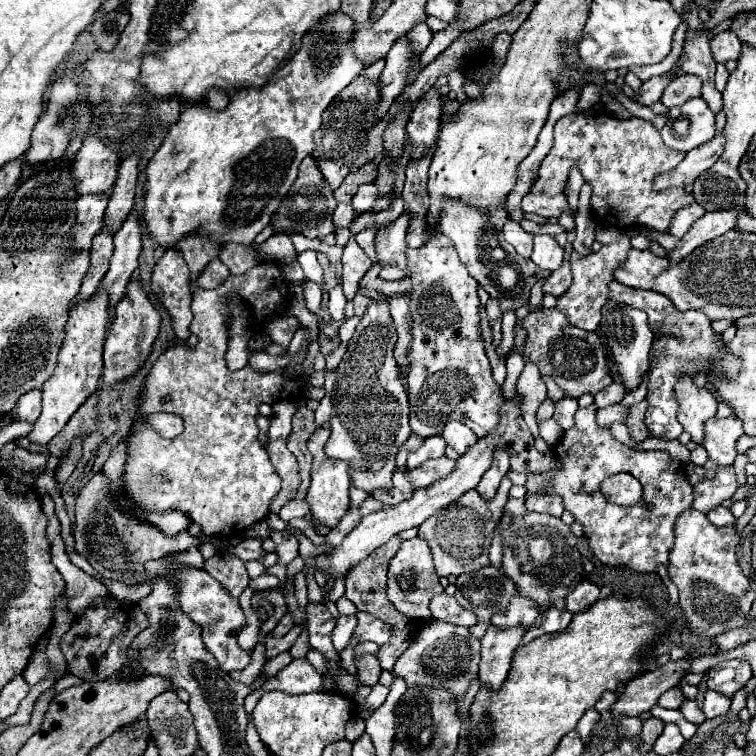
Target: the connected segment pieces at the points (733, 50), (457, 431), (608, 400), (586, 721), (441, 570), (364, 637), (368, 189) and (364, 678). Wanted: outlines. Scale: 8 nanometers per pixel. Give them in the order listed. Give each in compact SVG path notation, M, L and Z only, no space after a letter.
M721 32L711 40L711 54L715 62L725 64L727 60L737 60L741 56L741 40L735 40L731 32Z
M449 422L443 430L443 438L457 454L465 454L477 442L477 436L461 422Z
M619 382L609 384L609 388L605 388L603 392L599 392L595 396L595 408L603 408L609 404L617 404L623 398L623 388L619 388Z
M591 708L591 710L587 710L587 712L583 714L581 722L577 724L577 730L579 730L579 734L583 736L583 742L587 742L589 734L591 734L591 730L593 730L593 726L595 726L595 720L599 720L599 712L597 712L595 708Z
M505 476L497 490L497 496L493 500L487 500L485 504L479 504L477 490L465 492L455 504L449 504L447 508L443 508L443 512L437 512L419 526L419 536L429 542L435 572L439 576L459 576L463 572L475 572L489 566L489 546L493 540L493 530L503 516L503 506L507 502L507 492L511 486L511 480Z
M357 612L357 626L355 636L359 642L375 642L375 644L387 644L391 638L391 628L387 628L385 622L381 622L377 616L367 612Z
M363 184L363 186L357 190L357 194L353 196L353 202L351 202L351 204L353 204L355 210L369 212L369 210L373 208L375 200L377 200L377 188L375 188L373 184Z
M365 654L365 656L357 656L355 658L357 664L357 672L359 672L359 680L365 686L375 686L379 682L381 676L381 668L379 668L379 660L375 660L375 656Z

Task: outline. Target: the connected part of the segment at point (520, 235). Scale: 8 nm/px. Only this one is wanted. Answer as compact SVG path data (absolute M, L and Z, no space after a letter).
M509 220L509 228L505 228L505 236L507 236L509 244L511 244L521 256L525 256L525 258L531 256L531 252L533 252L533 234L525 232L519 222Z

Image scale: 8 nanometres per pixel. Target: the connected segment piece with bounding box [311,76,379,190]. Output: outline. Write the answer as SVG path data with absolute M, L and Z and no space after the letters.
M357 76L335 100L325 108L323 112L323 122L321 128L313 134L315 148L311 150L311 158L317 162L321 174L329 182L333 190L339 188L339 184L345 180L349 174L349 166L357 158L357 150L365 144L367 130L375 122L375 104L379 100L379 90L377 90L377 80L367 80L365 76Z

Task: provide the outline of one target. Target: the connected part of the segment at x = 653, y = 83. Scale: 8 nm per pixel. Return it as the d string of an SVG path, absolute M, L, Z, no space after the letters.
M653 76L651 80L641 84L641 88L635 92L633 100L637 104L643 104L643 106L651 106L651 104L659 102L659 98L663 94L663 88L669 84L671 78L675 78L675 76Z

